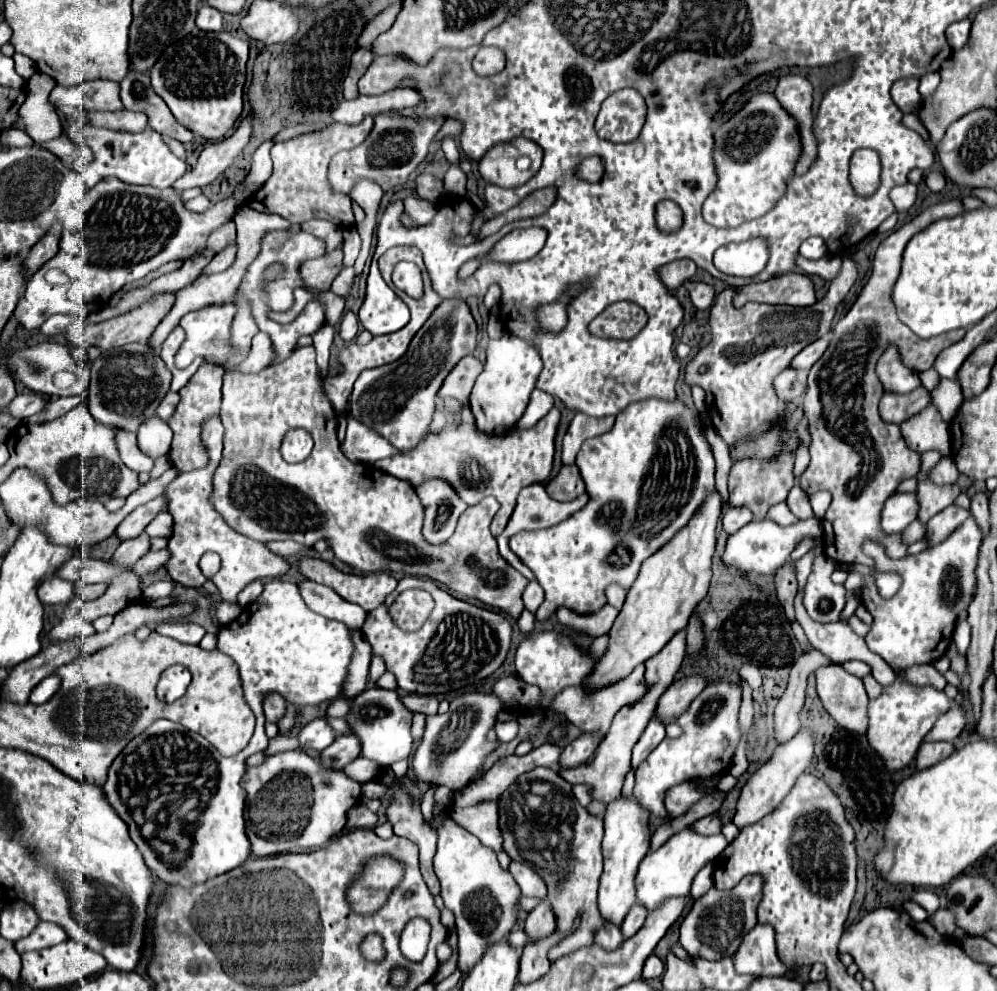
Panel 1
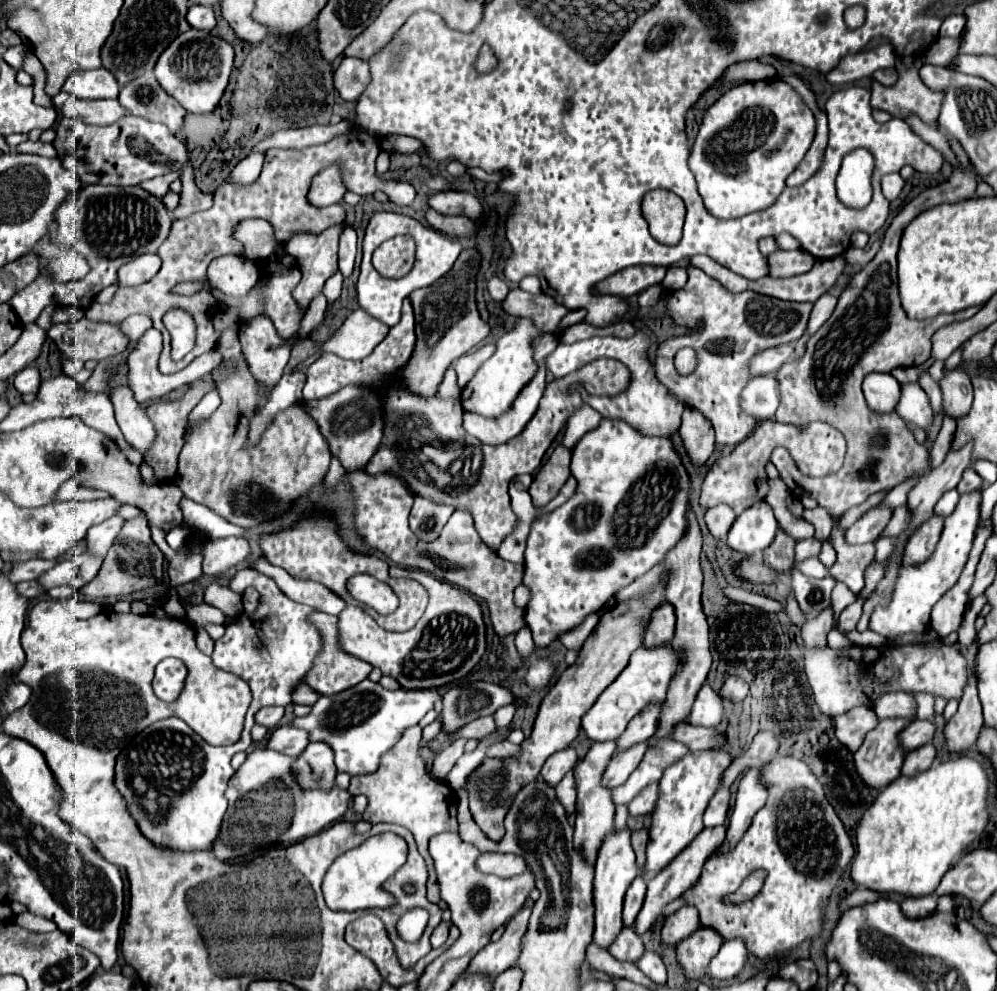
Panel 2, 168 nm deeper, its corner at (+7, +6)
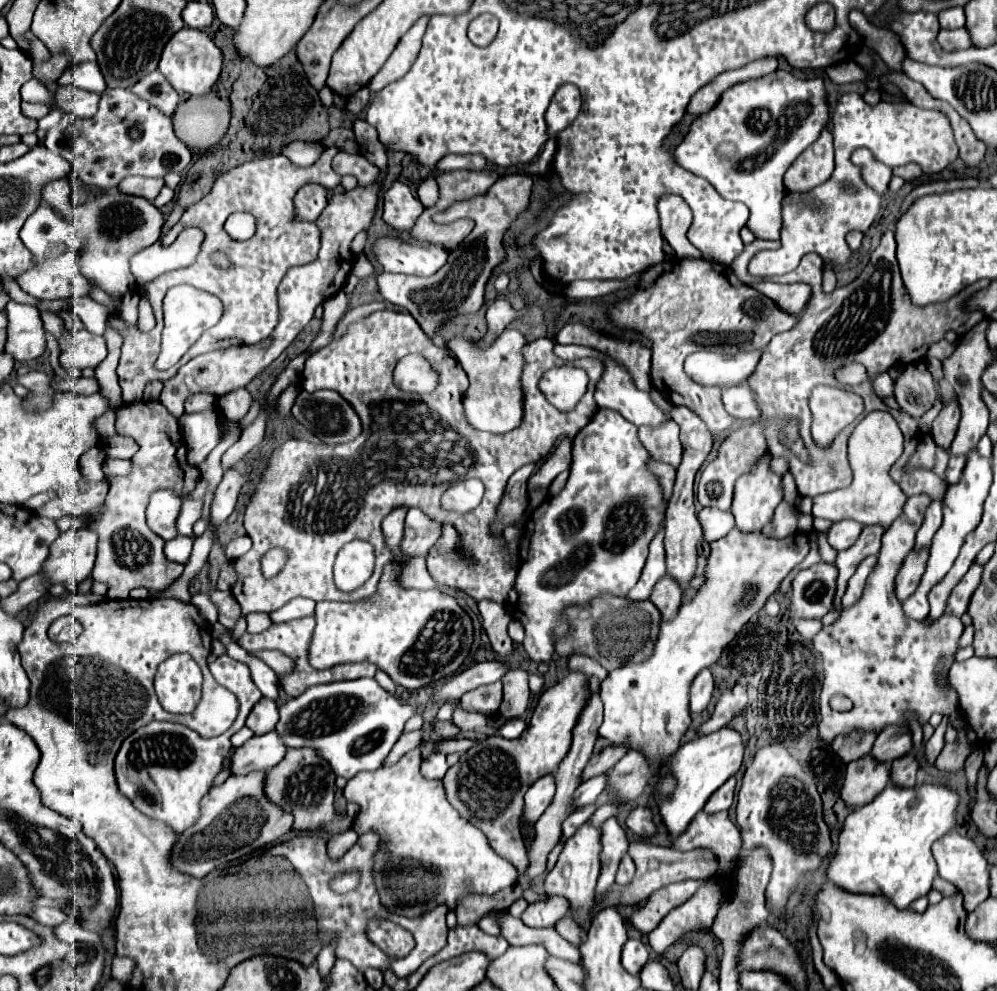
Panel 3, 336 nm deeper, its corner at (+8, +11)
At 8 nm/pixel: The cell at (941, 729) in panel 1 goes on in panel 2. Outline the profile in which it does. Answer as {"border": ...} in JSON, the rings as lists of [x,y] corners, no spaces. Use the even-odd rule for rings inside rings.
{"border":[[[914,719],[904,731],[902,731],[902,747],[904,751],[912,751],[912,749],[918,749],[918,745],[926,745],[932,741],[936,733],[936,725],[932,721],[920,721],[920,719]]]}

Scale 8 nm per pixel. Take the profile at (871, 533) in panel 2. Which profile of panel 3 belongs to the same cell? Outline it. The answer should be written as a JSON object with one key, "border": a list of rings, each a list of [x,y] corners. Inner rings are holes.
{"border":[[[855,520],[835,522],[835,524],[829,528],[829,532],[827,532],[827,542],[829,542],[837,552],[841,552],[841,550],[849,548],[849,546],[859,538],[861,530],[863,530],[863,526],[861,526],[859,522],[855,522]]]}

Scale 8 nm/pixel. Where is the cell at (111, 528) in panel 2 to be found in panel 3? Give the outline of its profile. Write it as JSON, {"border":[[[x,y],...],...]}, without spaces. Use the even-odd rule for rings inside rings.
{"border":[[[89,528],[67,530],[49,548],[49,560],[41,574],[49,576],[49,584],[65,582],[83,582],[95,562],[97,552],[97,534]]]}

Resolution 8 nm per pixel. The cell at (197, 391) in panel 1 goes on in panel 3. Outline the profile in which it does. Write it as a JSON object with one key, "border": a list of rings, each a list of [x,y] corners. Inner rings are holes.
{"border":[[[143,400],[143,402],[123,404],[121,408],[117,408],[115,414],[117,414],[117,422],[115,422],[117,434],[131,436],[139,444],[139,450],[131,458],[131,462],[133,462],[131,472],[127,476],[115,476],[113,478],[111,490],[109,490],[107,500],[105,500],[105,510],[99,512],[91,520],[91,524],[89,524],[89,528],[95,530],[97,536],[99,536],[99,542],[97,542],[97,560],[95,560],[95,568],[91,572],[91,578],[97,580],[97,582],[107,584],[107,588],[109,588],[107,596],[109,598],[113,598],[113,600],[125,600],[125,598],[129,598],[129,592],[133,588],[145,586],[151,592],[159,592],[159,590],[165,590],[175,578],[181,576],[183,566],[177,564],[177,562],[169,562],[165,558],[165,554],[163,554],[165,540],[161,540],[161,536],[157,536],[153,530],[149,530],[149,526],[145,522],[145,508],[149,504],[149,494],[155,492],[155,490],[169,488],[171,492],[177,492],[177,496],[185,498],[185,494],[189,494],[195,488],[195,484],[201,480],[201,472],[197,468],[193,468],[191,464],[187,464],[185,458],[181,456],[183,440],[179,436],[177,418],[171,416],[161,402],[145,402]]]}

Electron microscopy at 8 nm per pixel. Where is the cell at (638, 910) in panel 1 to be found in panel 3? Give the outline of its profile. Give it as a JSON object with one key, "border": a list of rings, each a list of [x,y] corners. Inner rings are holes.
{"border":[[[625,854],[625,856],[621,858],[621,862],[619,862],[619,870],[617,870],[615,882],[625,886],[625,884],[629,884],[629,882],[631,882],[633,874],[635,874],[635,864],[633,864],[633,860],[631,860],[631,858]]]}

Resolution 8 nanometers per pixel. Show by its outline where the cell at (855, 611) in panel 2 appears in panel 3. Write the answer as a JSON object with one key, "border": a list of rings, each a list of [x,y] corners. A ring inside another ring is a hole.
{"border":[[[869,556],[869,558],[865,558],[865,560],[857,566],[857,570],[855,570],[855,574],[849,578],[847,590],[845,590],[843,598],[841,598],[843,608],[853,606],[853,602],[857,602],[857,598],[861,598],[863,588],[865,588],[865,580],[867,580],[869,572],[873,570],[873,564],[877,564],[877,556]]]}

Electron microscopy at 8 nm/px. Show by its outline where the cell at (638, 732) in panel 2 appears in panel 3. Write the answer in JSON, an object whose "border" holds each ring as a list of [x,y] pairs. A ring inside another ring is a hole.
{"border":[[[609,746],[605,748],[601,754],[593,756],[589,760],[589,764],[585,766],[585,772],[581,772],[581,782],[593,778],[593,776],[601,776],[607,774],[623,756],[625,756],[627,748],[625,746]]]}

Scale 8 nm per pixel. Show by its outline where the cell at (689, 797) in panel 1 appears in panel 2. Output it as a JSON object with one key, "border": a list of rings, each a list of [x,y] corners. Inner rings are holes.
{"border":[[[650,783],[636,799],[630,801],[628,809],[630,809],[630,815],[648,815],[654,811],[654,805],[658,801],[658,783]]]}

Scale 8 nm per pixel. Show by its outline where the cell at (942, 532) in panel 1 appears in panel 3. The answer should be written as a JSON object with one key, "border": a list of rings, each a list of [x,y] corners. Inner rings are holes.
{"border":[[[909,552],[909,556],[905,558],[901,572],[897,574],[897,584],[895,584],[895,592],[899,602],[905,602],[905,598],[911,596],[911,592],[917,588],[923,572],[925,572],[925,562],[927,562],[929,552]]]}

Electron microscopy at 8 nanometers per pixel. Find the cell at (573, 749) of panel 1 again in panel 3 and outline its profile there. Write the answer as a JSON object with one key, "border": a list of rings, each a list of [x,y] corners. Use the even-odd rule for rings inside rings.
{"border":[[[551,774],[539,778],[525,794],[525,810],[521,816],[523,822],[533,826],[545,812],[545,808],[553,802],[553,796],[555,796],[555,778]]]}

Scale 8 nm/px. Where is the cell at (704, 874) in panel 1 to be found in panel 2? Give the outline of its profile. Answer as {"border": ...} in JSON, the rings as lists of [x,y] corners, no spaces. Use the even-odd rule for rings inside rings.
{"border":[[[684,905],[666,919],[662,927],[662,941],[676,945],[678,941],[682,941],[682,937],[688,937],[688,933],[692,935],[698,929],[698,925],[698,909],[694,905]]]}

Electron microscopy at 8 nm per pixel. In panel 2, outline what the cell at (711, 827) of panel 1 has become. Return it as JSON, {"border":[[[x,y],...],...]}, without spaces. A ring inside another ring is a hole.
{"border":[[[720,787],[708,803],[708,809],[704,813],[704,825],[706,827],[722,825],[728,815],[728,803],[730,803],[730,789]]]}

